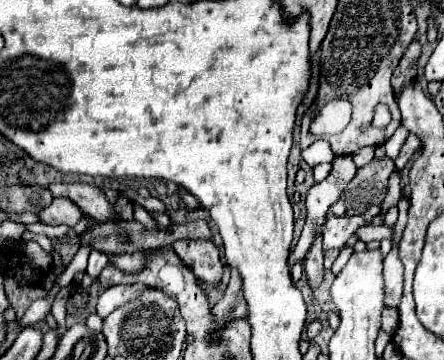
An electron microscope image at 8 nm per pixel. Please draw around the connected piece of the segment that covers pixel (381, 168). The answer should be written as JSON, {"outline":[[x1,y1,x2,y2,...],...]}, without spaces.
{"outline":[[389,157,373,159,361,167,355,179,347,185,341,199,331,207,331,213,337,217,363,215,371,205,381,205,387,195,389,175,395,171,395,163]]}

